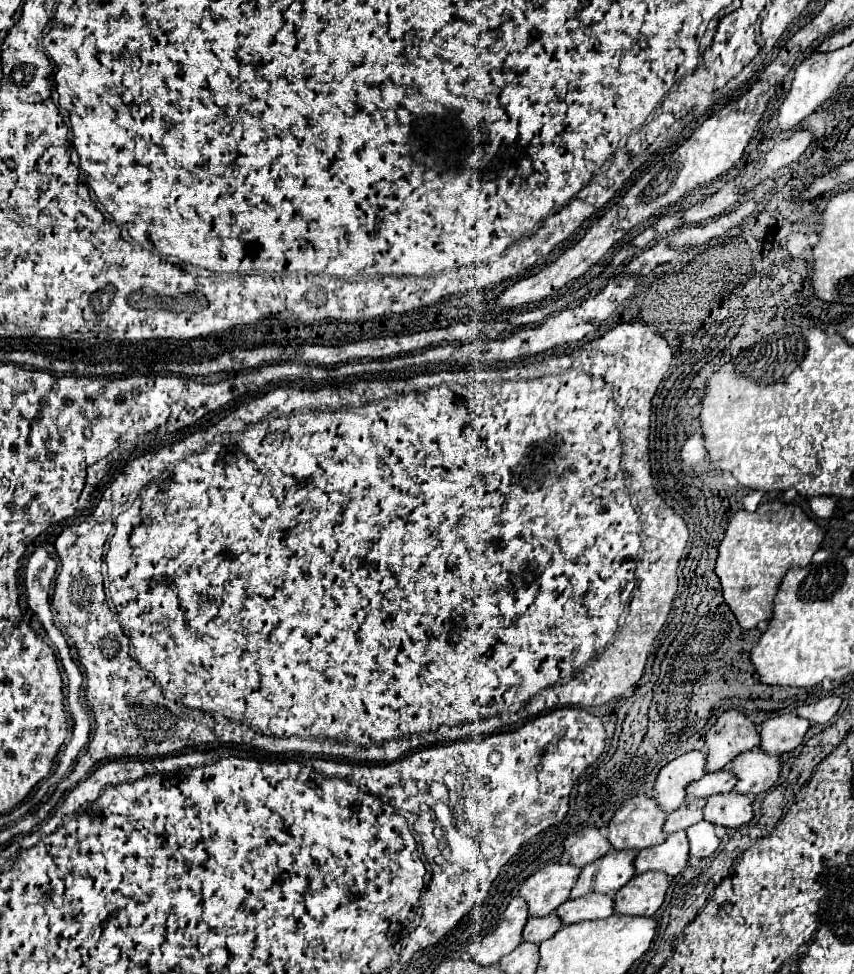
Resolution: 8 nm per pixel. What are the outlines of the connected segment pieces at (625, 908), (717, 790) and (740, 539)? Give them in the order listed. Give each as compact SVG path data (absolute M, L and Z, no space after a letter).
M662 872L636 874L614 894L614 912L632 916L654 916L668 890L668 876Z
M720 770L714 774L706 774L702 776L698 782L692 782L686 790L688 796L696 796L696 798L704 798L704 796L712 796L712 794L722 794L722 792L730 792L736 784L736 778L730 770Z
M772 500L754 512L734 514L718 546L716 574L722 582L722 596L742 628L756 628L758 622L772 618L774 594L778 594L782 578L792 566L808 566L822 540L824 530L796 504Z

